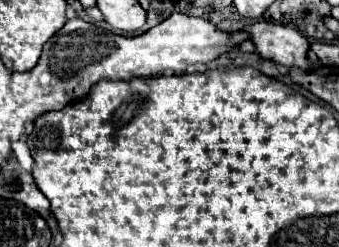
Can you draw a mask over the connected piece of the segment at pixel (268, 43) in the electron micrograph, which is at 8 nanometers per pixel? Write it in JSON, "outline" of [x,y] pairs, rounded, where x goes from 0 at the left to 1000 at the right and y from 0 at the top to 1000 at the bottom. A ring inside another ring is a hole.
{"outline":[[[767,85],[749,101],[714,109],[714,126],[732,134],[732,150],[755,190],[755,215],[773,239],[796,239],[832,263],[873,263],[903,287],[920,271],[938,271],[938,255],[932,263],[909,255],[903,239],[903,206],[914,198],[909,158],[873,117]]]}

